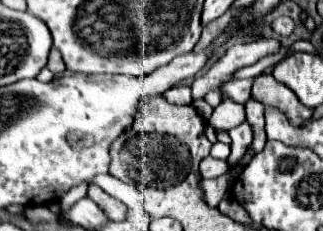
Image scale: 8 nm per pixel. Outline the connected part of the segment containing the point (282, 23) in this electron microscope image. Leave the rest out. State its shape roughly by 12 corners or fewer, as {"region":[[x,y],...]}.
{"region":[[277,17],[271,23],[277,35],[283,37],[293,33],[293,19]]}

